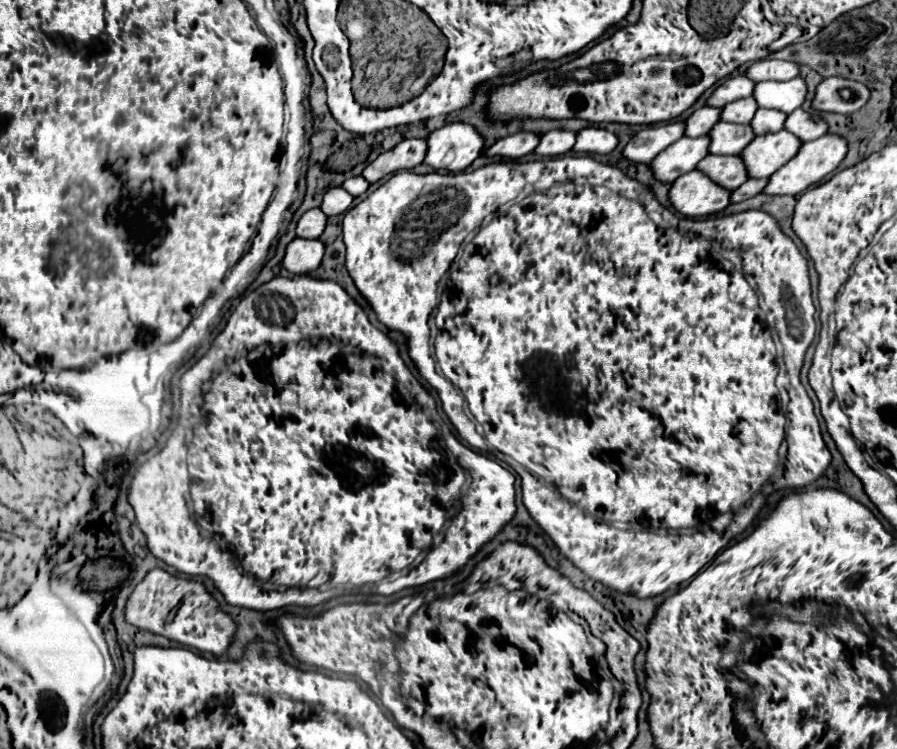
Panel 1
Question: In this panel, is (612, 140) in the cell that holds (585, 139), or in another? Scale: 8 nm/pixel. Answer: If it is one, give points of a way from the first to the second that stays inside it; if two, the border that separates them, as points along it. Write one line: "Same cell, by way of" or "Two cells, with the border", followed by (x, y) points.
Same cell, by way of (588, 144)

